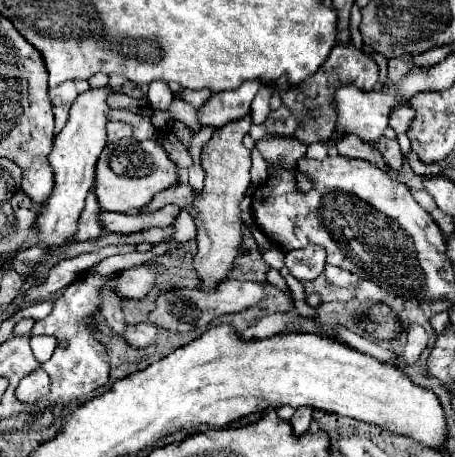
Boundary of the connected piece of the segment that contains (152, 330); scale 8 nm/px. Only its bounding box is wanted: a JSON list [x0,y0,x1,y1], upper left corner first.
[127,322,159,348]

